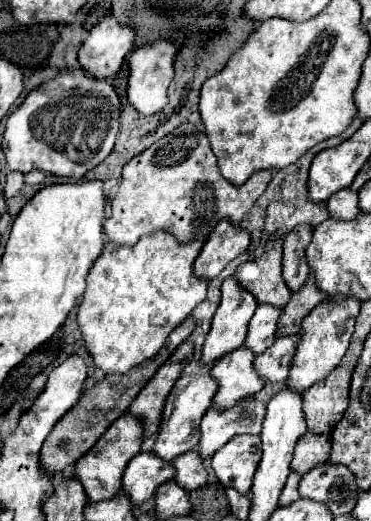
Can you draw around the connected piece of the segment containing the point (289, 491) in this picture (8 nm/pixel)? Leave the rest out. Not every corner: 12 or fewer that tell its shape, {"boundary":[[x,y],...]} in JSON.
{"boundary":[[291,471],[279,497],[279,505],[289,505],[299,499],[299,471]]}

